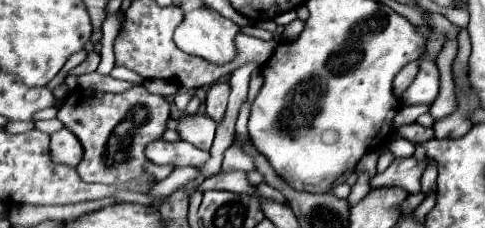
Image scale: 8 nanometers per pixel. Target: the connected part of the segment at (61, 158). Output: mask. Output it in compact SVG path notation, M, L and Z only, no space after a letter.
M61 129L51 135L49 153L51 153L53 163L77 167L83 157L83 147L79 147L79 139L75 139L75 135L71 135L71 131Z

